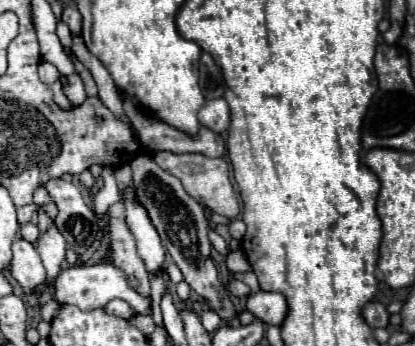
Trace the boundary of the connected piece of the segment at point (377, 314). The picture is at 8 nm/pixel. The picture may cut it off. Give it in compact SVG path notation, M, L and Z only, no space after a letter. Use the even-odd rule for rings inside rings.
M376 300L368 302L368 304L362 308L362 318L366 320L366 324L368 324L370 328L386 328L386 326L388 326L388 312L386 312L386 308L384 308L380 302L376 302Z

